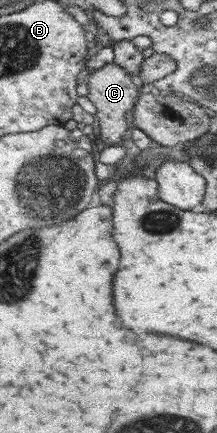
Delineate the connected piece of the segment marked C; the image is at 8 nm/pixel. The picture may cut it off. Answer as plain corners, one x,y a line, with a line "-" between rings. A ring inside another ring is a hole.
111,62
111,64
103,66
101,70
90,74
87,82
90,87
88,98
96,107
96,118
101,126
99,140
107,144
107,147
119,145
123,140
123,134
127,134
127,130
129,130
129,114
134,112
135,104
141,96
139,88
135,86
129,72
115,62

